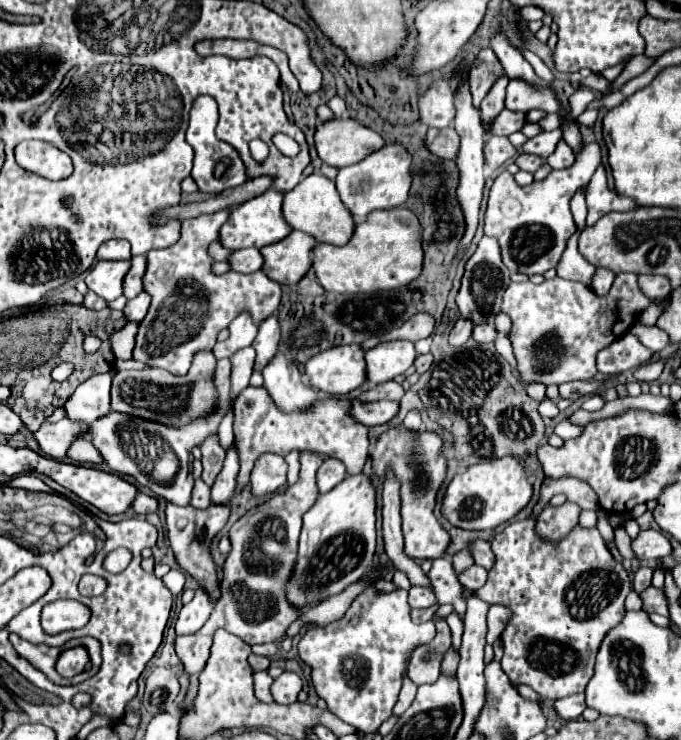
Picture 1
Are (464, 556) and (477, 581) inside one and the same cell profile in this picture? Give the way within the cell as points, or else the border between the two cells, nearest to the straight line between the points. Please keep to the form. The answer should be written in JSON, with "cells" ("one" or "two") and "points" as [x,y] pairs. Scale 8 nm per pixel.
{"cells":"two","points":[[458,576],[461,573],[463,573],[463,571],[466,571],[467,569],[469,569],[469,567],[471,567],[471,565],[474,564]]}

